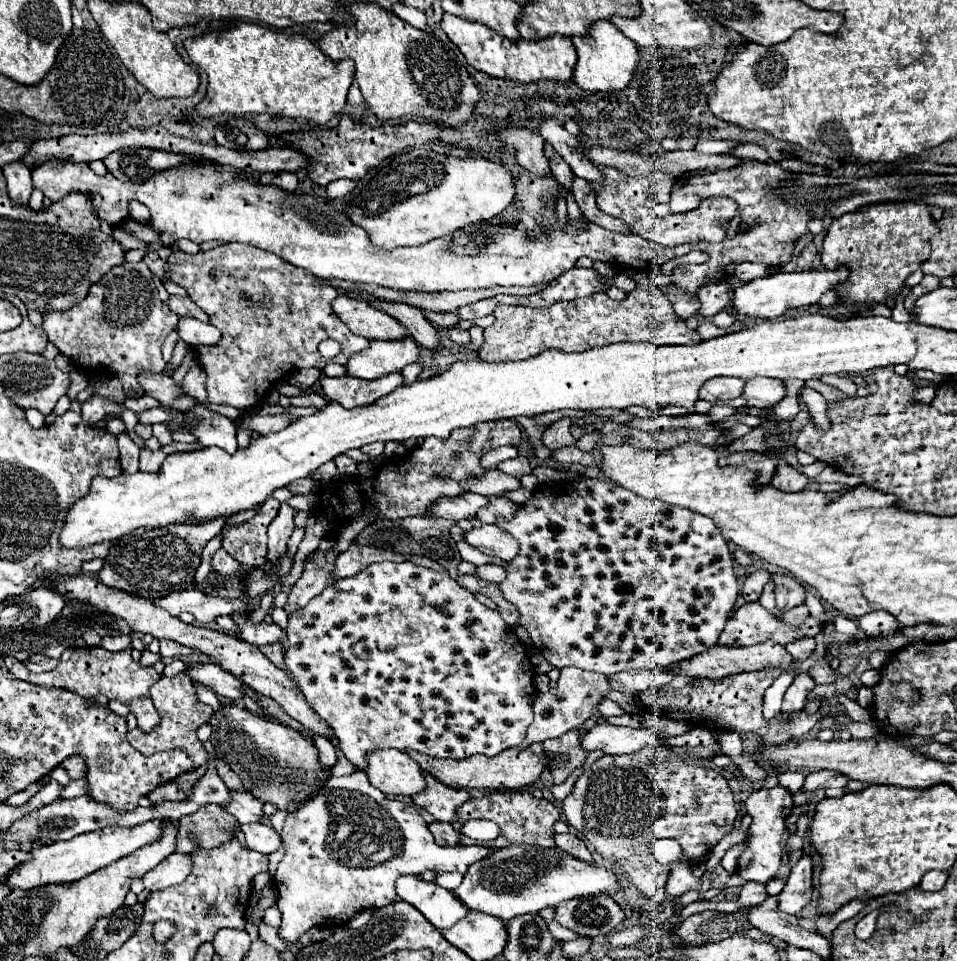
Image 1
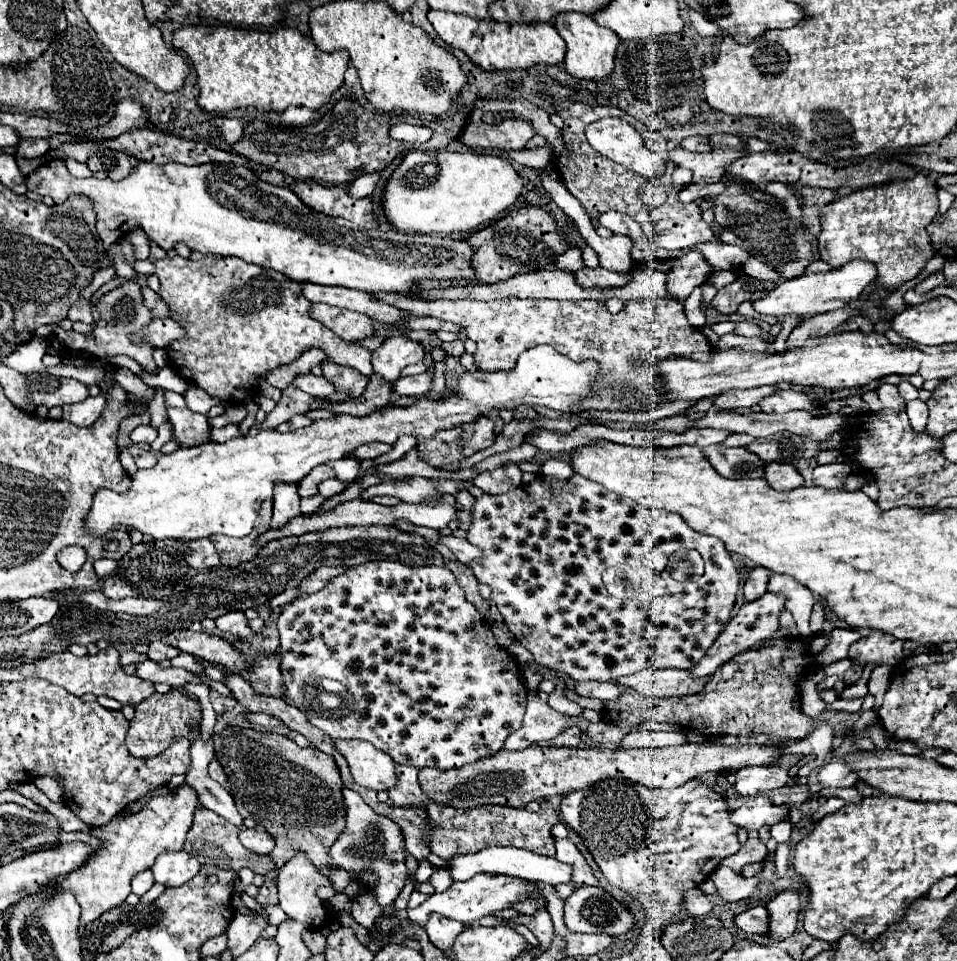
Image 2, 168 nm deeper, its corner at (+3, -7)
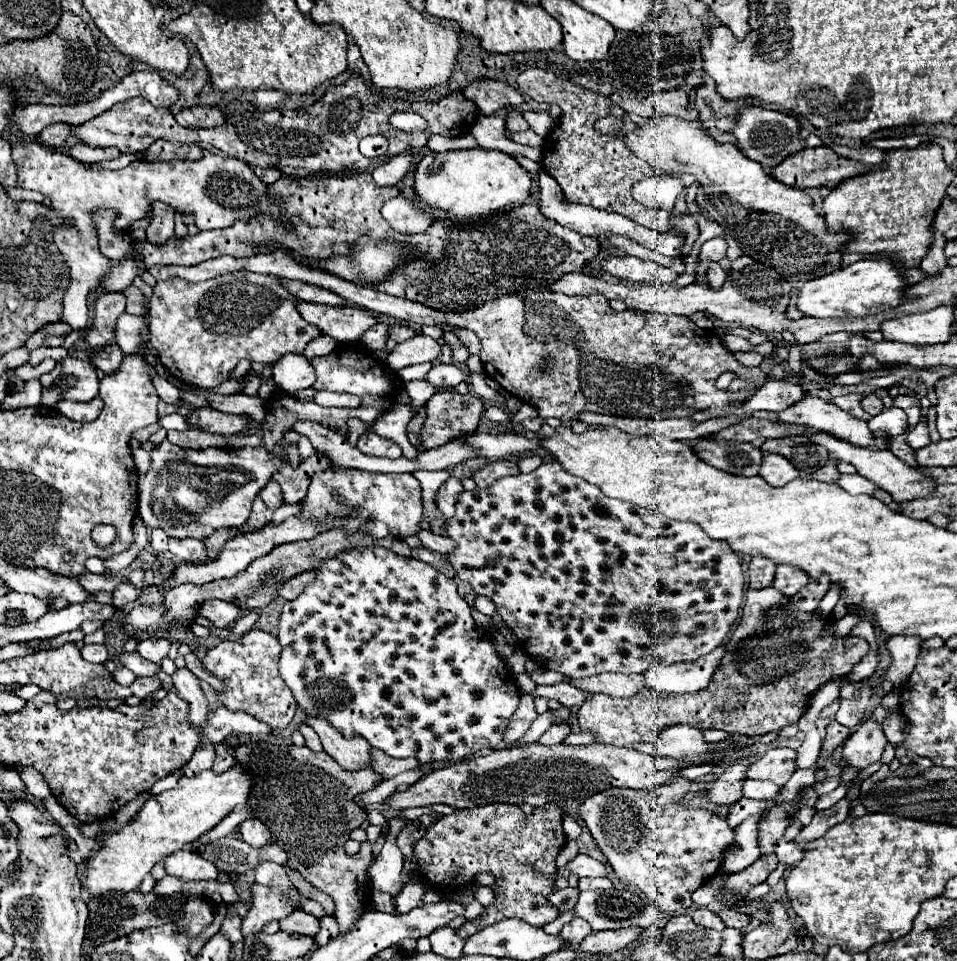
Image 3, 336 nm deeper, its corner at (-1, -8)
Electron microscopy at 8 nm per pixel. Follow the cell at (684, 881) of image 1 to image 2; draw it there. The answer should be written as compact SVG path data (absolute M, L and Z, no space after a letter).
M691 888L683 894L683 906L691 916L705 916L711 910L711 900L699 888Z

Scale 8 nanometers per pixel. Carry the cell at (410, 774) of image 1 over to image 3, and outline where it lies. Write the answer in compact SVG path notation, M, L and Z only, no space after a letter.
M305 715L303 723L313 727L313 731L319 735L319 739L323 743L323 751L327 755L331 755L343 769L357 771L357 769L369 767L371 745L361 735L353 735L347 739L323 717Z

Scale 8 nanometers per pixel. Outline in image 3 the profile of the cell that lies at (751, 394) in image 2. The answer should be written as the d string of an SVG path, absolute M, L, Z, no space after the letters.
M769 379L769 383L765 383L761 387L761 391L755 391L755 395L751 399L747 399L747 403L741 407L747 415L751 415L751 411L783 411L795 403L799 403L805 397L803 387L793 385L793 383L785 383L785 381L773 381Z

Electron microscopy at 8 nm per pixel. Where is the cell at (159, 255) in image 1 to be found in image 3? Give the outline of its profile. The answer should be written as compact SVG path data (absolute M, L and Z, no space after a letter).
M155 201L151 225L147 227L147 239L153 243L165 243L173 235L173 215L175 211L167 203Z

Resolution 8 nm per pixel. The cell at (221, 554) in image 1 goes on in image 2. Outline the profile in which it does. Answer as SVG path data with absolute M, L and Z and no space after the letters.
M209 538L199 540L199 542L189 542L185 558L187 558L187 564L191 568L197 568L197 570L215 568L215 566L221 564L219 554L217 554L217 550L215 550L215 546L213 546L213 542Z

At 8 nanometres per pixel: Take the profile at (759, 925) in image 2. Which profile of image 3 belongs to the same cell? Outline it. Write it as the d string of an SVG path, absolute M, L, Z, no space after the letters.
M721 909L715 915L725 923L725 927L733 927L733 929L743 929L751 923L751 917L737 909Z

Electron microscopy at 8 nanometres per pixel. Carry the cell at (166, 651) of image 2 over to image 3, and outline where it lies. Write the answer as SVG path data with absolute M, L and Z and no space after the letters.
M149 637L149 639L143 639L137 643L137 653L147 659L147 661L153 661L153 663L161 663L161 659L165 655L169 655L169 647L171 647L171 641L169 639L161 639L161 637Z

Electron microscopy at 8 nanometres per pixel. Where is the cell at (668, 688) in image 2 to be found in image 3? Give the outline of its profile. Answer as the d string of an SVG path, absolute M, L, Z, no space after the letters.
M601 673L585 679L565 679L585 693L605 693L611 697L631 697L643 687L643 675L623 675L623 673Z

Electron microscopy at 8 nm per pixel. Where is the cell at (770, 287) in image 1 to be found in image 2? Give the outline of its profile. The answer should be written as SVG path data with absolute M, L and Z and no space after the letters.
M855 260L849 262L841 268L833 268L829 272L817 272L817 274L803 274L799 278L791 278L785 280L781 284L777 284L771 292L767 292L763 298L753 302L753 308L759 314L765 316L777 316L777 318L785 318L785 316L815 316L815 314L823 314L823 312L831 312L837 308L843 308L849 300L859 298L861 292L865 290L865 286L869 286L875 280L875 264L867 262L867 260Z

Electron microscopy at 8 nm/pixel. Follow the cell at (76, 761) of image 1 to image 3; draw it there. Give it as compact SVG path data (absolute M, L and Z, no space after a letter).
M17 767L21 781L25 783L27 791L37 797L37 799L47 799L51 795L51 789L47 785L47 781L43 779L43 775L39 771L35 771L33 767Z

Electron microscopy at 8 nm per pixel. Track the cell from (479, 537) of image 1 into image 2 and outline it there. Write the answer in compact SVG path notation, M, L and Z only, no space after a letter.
M443 536L441 542L451 548L451 552L457 556L459 562L463 562L465 566L471 568L471 562L483 558L483 550L475 544L471 544L467 538L457 538L457 536Z

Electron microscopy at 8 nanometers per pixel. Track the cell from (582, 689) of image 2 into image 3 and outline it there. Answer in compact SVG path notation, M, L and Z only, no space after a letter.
M555 683L555 685L537 685L535 691L531 691L533 697L543 697L547 701L557 701L563 707L579 707L583 703L583 699L587 699L587 693L577 691L575 687L571 687L569 683Z

